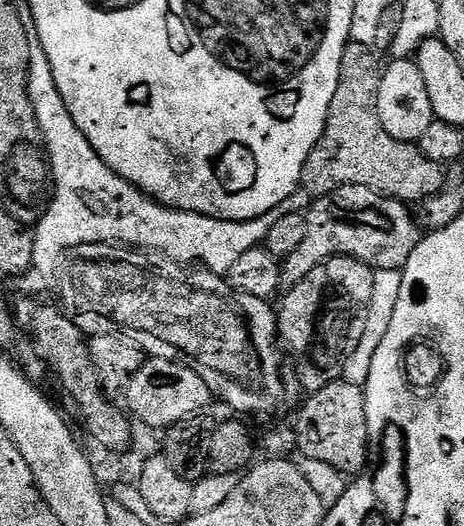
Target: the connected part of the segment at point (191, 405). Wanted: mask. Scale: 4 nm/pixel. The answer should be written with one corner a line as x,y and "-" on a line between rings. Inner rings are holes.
148,357
128,378
131,379
127,382
126,409
130,417
136,423
144,422
159,432
167,431
173,424
189,416
204,413
208,409
206,406
213,402
209,384
205,384
205,380
201,380
201,376
197,376
197,372
188,366
173,360

